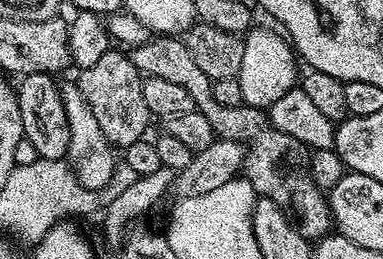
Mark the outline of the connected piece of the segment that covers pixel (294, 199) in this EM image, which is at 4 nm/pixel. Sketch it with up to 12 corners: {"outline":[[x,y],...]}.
{"outline":[[178,35],[128,56],[143,77],[184,87],[215,138],[245,146],[244,176],[300,235],[331,232],[311,150],[263,110],[221,106]]}

